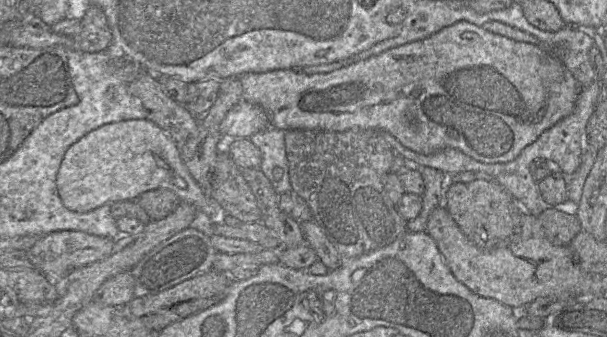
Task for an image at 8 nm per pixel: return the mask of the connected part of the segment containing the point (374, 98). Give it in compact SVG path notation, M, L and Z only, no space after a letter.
M466 21L457 22L424 39L391 48L379 55L329 73L305 74L295 69L279 69L265 73L246 73L240 76L240 80L243 88L241 100L259 105L266 112L270 125L274 128L284 131L306 129L332 132L355 128L383 130L392 134L403 146L420 154L426 155L444 148L456 148L484 163L506 163L514 160L526 146L532 144L543 132L573 111L582 89L568 68L543 48L491 33Z

